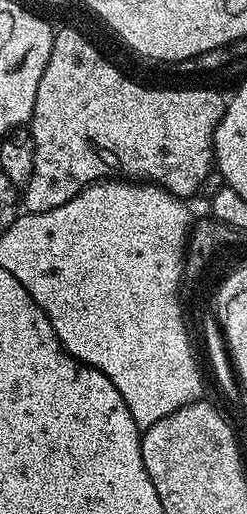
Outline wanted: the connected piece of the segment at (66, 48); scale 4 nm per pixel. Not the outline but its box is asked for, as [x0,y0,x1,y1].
[20,27,227,213]

